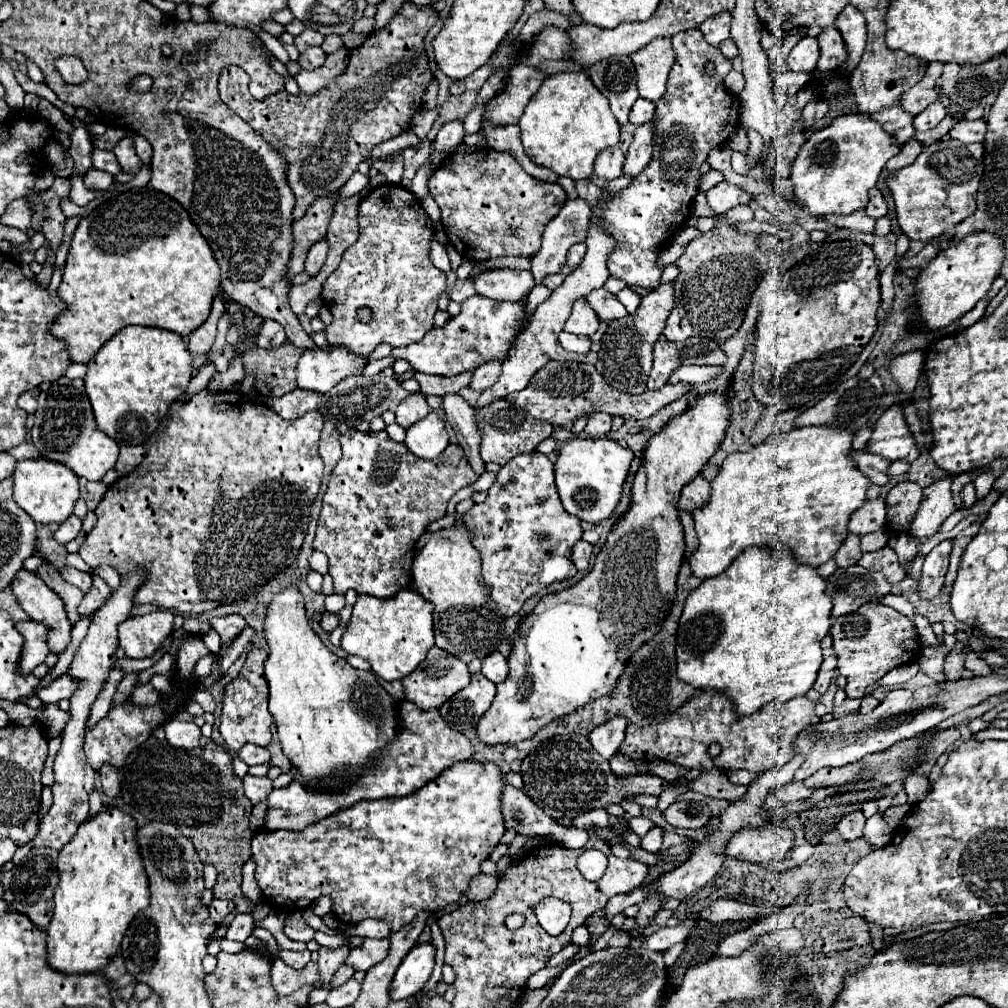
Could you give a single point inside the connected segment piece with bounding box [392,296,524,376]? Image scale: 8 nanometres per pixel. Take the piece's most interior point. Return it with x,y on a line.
482,331

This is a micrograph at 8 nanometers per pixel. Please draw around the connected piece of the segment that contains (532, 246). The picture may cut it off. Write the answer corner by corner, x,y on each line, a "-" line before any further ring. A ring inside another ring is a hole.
454,152
430,180
430,194
442,210
442,228
462,258
484,262
500,256
532,258
540,250
544,226
560,212
566,192
522,170
508,152

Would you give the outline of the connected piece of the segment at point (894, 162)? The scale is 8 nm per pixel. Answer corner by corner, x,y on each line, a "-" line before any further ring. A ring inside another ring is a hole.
912,138
912,140
908,140
908,142
900,148
900,152
898,152
892,160
886,162
884,170
890,174
890,172
896,172
896,170
900,170
900,168
904,168
904,166
910,166
910,164
918,158
920,152
922,152
922,144

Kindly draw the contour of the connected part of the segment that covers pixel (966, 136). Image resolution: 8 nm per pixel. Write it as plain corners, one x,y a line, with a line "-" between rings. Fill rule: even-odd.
962,120
950,130
950,136
962,144
984,142
986,138
986,122
984,120

